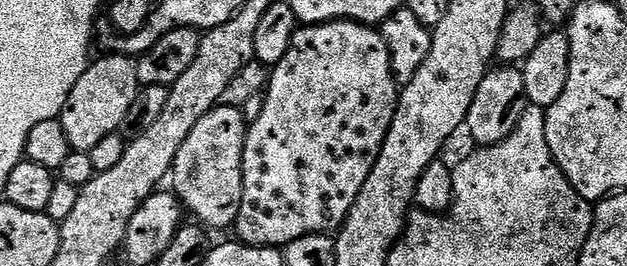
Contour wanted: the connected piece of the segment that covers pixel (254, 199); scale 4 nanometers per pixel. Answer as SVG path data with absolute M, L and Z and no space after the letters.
M351 19L300 26L289 53L270 72L261 115L247 129L241 213L233 228L234 234L239 234L238 242L282 249L297 237L338 232L357 201L357 193L361 193L361 185L373 173L400 90L382 30Z

